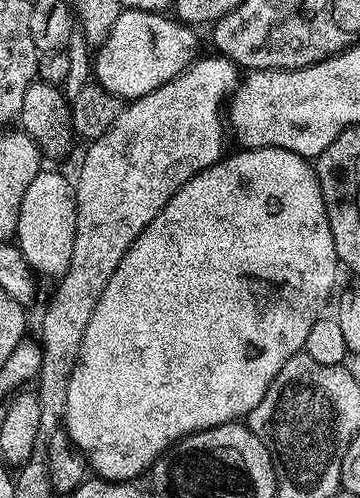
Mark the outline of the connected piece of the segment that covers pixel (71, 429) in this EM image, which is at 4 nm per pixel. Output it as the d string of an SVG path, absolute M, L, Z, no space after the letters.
M271 146L259 150L239 149L237 153L231 158L230 155L223 157L221 162L190 178L173 194L168 204L164 204L152 224L136 236L132 248L124 252L124 260L116 264L116 272L112 272L112 280L108 280L108 288L104 288L96 310L92 312L92 320L88 320L88 328L84 328L80 354L68 380L64 433L74 443L75 450L84 456L89 469L107 482L138 480L175 442L225 422L245 419L256 404L264 400L264 392L268 392L280 368L284 368L294 354L303 353L308 332L323 313L322 305L329 300L330 293L331 298L335 293L334 281L338 278L340 263L332 244L332 228L328 224L315 167L299 154Z

